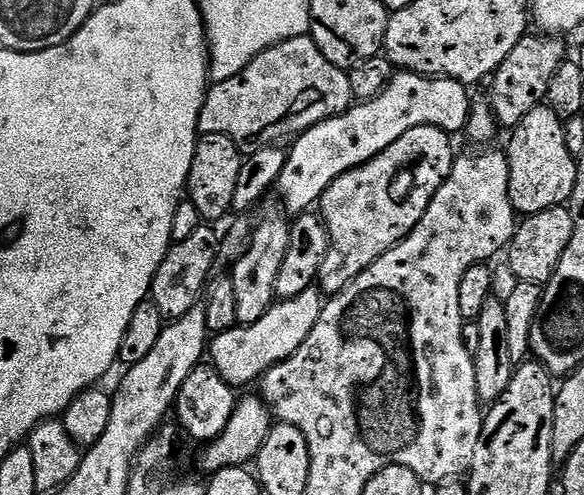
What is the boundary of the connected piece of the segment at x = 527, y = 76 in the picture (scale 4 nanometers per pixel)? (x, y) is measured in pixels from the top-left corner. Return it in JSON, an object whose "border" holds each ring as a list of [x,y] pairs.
{"border":[[[530,32],[521,38],[508,52],[504,64],[500,64],[489,79],[490,95],[488,101],[494,109],[494,116],[498,119],[499,127],[513,128],[532,112],[532,108],[543,105],[546,101],[548,84],[552,84],[552,76],[560,68],[562,62],[567,61],[566,46],[561,37],[547,36],[542,32]]]}

